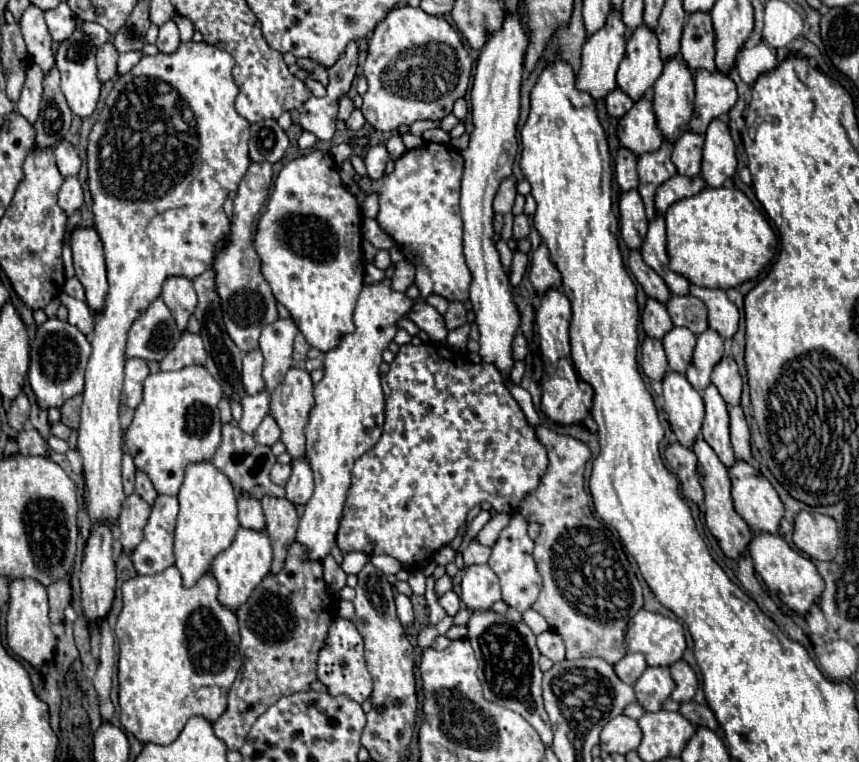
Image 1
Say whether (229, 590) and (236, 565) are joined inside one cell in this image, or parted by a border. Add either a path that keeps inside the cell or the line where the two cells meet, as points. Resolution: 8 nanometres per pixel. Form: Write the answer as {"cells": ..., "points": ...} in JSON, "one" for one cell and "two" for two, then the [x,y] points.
{"cells":"one","points":[[238,577]]}

